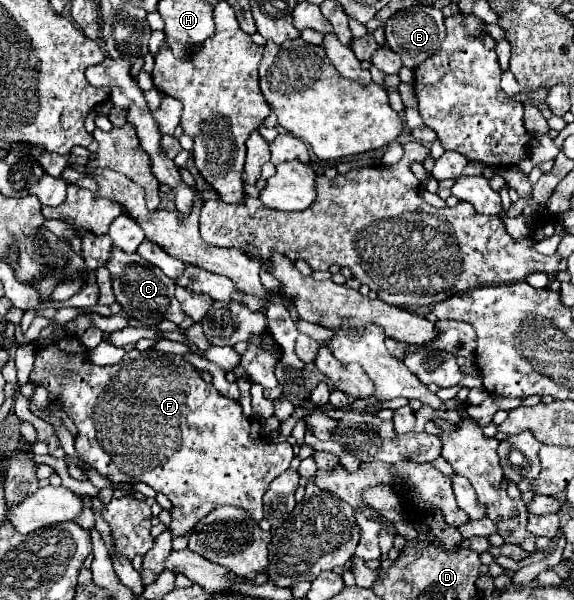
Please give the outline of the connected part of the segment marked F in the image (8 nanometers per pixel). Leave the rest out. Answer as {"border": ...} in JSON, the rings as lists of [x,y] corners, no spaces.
{"border":[[[69,338],[69,340],[61,340],[61,342],[53,342],[53,344],[47,344],[43,346],[41,350],[37,350],[35,354],[35,368],[31,370],[31,376],[29,376],[29,382],[33,386],[43,386],[47,392],[49,392],[49,398],[53,404],[61,406],[63,412],[75,422],[79,434],[77,434],[77,452],[79,456],[91,464],[101,476],[105,476],[107,480],[111,480],[113,484],[123,484],[123,482],[145,482],[149,484],[153,490],[157,492],[163,492],[173,508],[171,508],[171,524],[169,524],[169,532],[171,536],[185,536],[189,534],[195,524],[199,520],[203,520],[211,510],[215,510],[217,506],[237,506],[237,508],[243,508],[251,514],[253,520],[261,522],[263,520],[263,494],[267,492],[271,480],[275,480],[275,476],[283,474],[291,460],[295,458],[293,454],[293,448],[289,442],[269,442],[269,440],[251,440],[249,438],[249,432],[251,432],[251,418],[247,418],[241,410],[241,404],[235,402],[235,400],[229,400],[225,396],[221,396],[213,384],[207,384],[201,374],[189,364],[185,362],[181,356],[175,356],[175,354],[165,354],[165,352],[157,352],[157,350],[143,350],[143,352],[127,352],[125,358],[119,362],[119,364],[113,364],[113,366],[95,366],[89,362],[89,348],[79,340],[79,338]]]}

